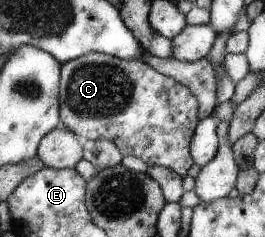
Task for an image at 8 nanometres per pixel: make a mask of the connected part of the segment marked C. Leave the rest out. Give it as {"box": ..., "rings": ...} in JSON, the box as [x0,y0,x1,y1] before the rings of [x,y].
{"box":[59,52,198,178],"rings":[[[90,52],[63,63],[62,92],[59,93],[63,126],[80,140],[108,140],[118,146],[123,156],[134,155],[148,167],[162,166],[183,178],[194,163],[191,139],[198,127],[198,101],[183,83],[170,75],[161,74],[143,61],[124,60],[116,56]]]}

